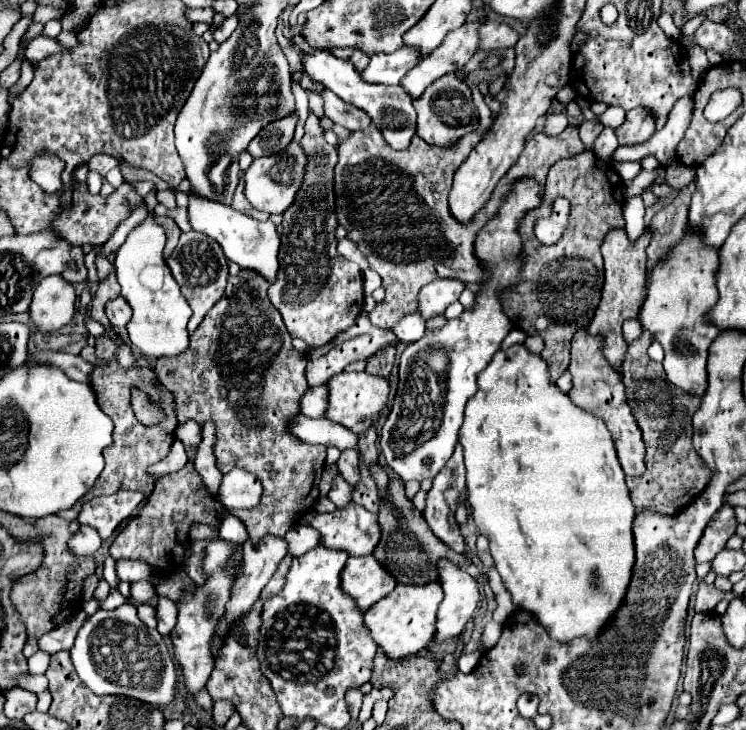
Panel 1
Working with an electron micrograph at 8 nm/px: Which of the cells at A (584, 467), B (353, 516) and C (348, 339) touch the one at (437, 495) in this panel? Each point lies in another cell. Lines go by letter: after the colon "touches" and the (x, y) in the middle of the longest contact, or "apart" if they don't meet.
A: touches (465, 466)
B: apart
C: apart

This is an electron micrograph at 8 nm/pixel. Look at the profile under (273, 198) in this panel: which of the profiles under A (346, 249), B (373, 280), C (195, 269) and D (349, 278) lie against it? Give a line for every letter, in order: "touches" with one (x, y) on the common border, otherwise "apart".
A: apart
B: apart
C: apart
D: touches (304, 176)

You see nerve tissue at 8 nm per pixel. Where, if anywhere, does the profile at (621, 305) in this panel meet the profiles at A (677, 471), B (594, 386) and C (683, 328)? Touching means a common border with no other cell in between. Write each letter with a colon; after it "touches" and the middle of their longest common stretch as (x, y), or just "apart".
A: touches (623, 358)
B: touches (602, 349)
C: touches (642, 300)

